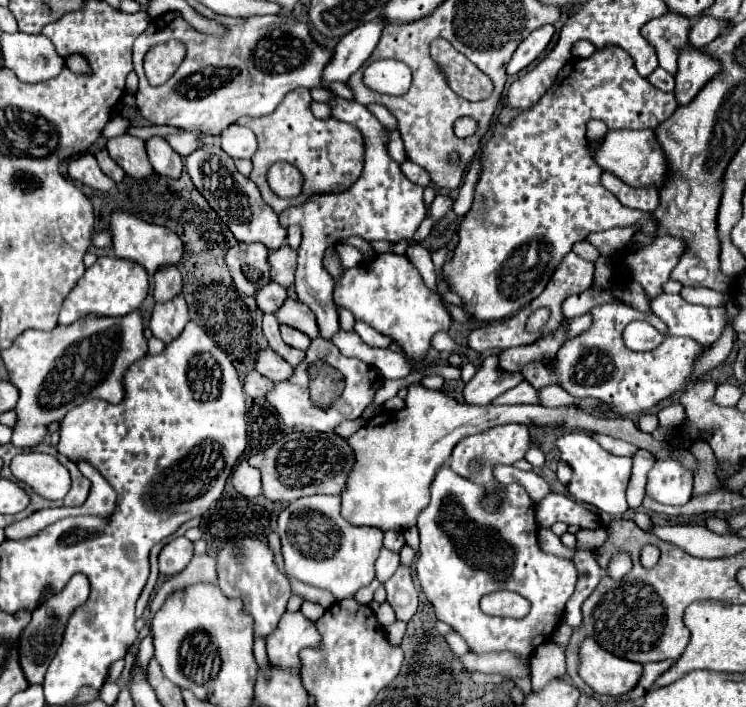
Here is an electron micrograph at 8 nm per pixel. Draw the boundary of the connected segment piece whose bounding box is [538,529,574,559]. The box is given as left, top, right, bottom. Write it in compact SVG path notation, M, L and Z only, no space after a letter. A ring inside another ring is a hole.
M540 529L540 531L538 531L538 541L542 541L542 549L544 549L546 553L552 553L552 555L556 555L556 557L570 559L572 553L574 553L572 549L564 547L562 541L560 541L560 537L554 535L550 529Z

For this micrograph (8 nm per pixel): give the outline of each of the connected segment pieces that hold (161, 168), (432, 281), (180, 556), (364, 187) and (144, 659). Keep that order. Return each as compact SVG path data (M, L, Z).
M164 137L146 139L146 151L148 151L150 163L158 175L180 177L182 157L170 147L170 143Z
M420 244L410 245L406 256L419 270L426 286L437 292L436 273L430 251Z
M174 537L170 543L166 543L160 551L158 563L162 575L176 575L180 573L192 559L192 541L186 537Z
M332 93L328 101L332 109L332 117L346 121L360 129L366 143L366 165L360 179L344 193L330 195L312 195L306 203L294 205L280 213L280 225L300 225L302 243L298 249L298 267L296 267L296 295L298 301L308 305L316 315L316 323L322 339L332 339L334 333L340 331L338 311L332 301L334 279L322 267L322 257L328 247L340 243L348 237L362 237L366 241L410 241L418 231L420 223L426 217L424 205L424 189L412 183L400 169L400 165L388 153L388 129L360 103L338 97Z
M144 637L142 641L140 641L140 645L138 645L138 663L142 665L142 669L146 671L146 665L148 665L148 661L150 661L150 657L152 657L152 653L154 653L154 645L152 645L152 639L150 637Z

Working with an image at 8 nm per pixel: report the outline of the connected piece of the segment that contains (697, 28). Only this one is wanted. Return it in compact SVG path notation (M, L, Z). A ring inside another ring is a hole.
M702 17L702 19L694 19L692 27L690 27L690 45L692 47L704 47L710 41L714 41L720 31L726 27L726 23L720 23L712 17Z

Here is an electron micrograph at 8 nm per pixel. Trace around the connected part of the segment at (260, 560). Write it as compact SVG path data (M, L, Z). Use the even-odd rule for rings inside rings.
M242 539L238 547L240 553L234 553L236 547L228 543L218 553L218 587L226 597L242 597L244 613L248 613L254 619L254 637L264 639L276 629L280 617L286 611L286 603L292 595L290 583L276 569L272 561L272 551L266 543L256 539Z

